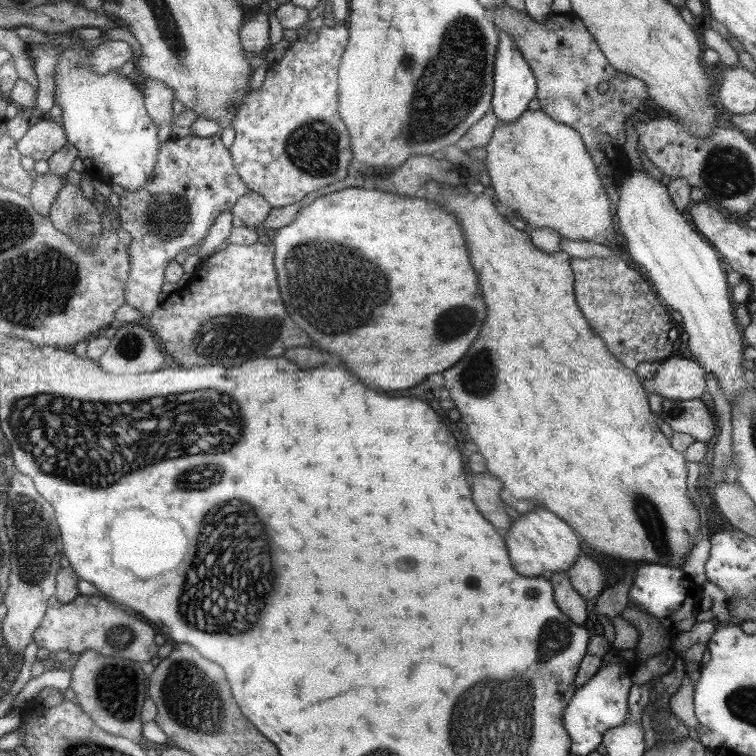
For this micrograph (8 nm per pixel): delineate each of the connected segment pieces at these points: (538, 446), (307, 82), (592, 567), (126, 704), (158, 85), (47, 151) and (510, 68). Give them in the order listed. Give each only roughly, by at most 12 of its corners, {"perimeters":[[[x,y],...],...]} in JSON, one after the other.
{"perimeters":[[[456,216],[488,306],[444,384],[520,514],[682,566],[701,519],[566,251]],[[348,28],[291,43],[234,113],[234,168],[273,208],[348,177]],[[580,554],[567,571],[586,600],[604,590],[604,576],[592,558]],[[84,650],[70,687],[108,733],[142,735],[141,664]],[[147,79],[144,97],[156,125],[171,123],[174,92],[156,79]],[[46,118],[17,142],[20,153],[48,160],[68,143],[64,126]],[[499,32],[491,110],[516,122],[536,80],[516,40]]]}

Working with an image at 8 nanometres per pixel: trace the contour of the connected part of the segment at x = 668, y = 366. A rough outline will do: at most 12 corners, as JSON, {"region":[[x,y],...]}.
{"region":[[672,357],[646,379],[648,394],[666,400],[707,396],[696,361]]}

